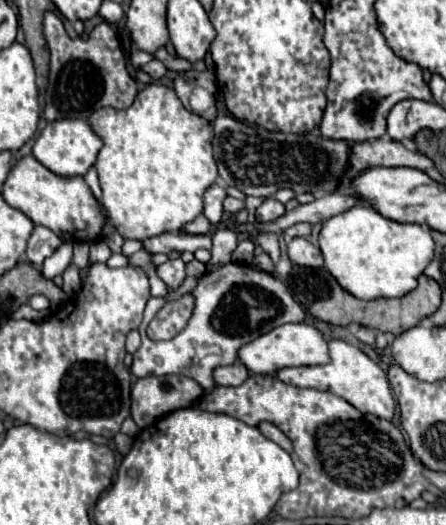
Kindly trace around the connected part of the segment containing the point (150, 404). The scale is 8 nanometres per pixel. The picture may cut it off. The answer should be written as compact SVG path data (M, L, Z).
M164 375L164 381L160 377L144 377L144 379L138 379L134 385L132 385L132 393L130 393L130 399L132 399L132 405L130 405L130 415L134 419L134 423L144 429L144 427L150 427L150 423L154 423L156 419L176 411L176 409L184 409L184 407L192 407L200 401L202 397L202 387L190 379L190 377L184 377L184 375Z

